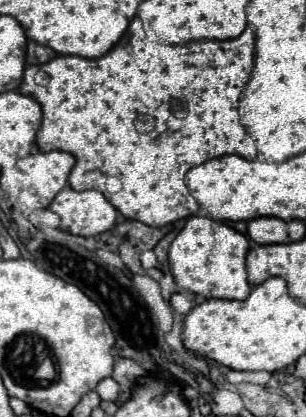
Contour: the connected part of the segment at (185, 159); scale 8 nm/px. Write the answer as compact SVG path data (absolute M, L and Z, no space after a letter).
M135 17L127 29L127 33L123 35L123 39L103 57L99 59L85 59L85 57L77 57L77 55L57 55L55 59L51 59L49 63L43 65L31 65L25 69L25 77L21 83L21 93L23 95L31 95L41 103L43 109L43 123L41 129L37 133L37 145L41 151L67 151L75 157L75 167L69 175L69 183L75 191L85 191L85 189L99 189L107 201L127 219L137 219L145 225L151 227L163 227L173 221L179 219L187 219L193 215L200 217L209 217L207 215L199 215L201 205L193 199L193 195L189 193L187 185L185 185L185 175L189 169L213 159L213 157L221 157L221 155L241 155L245 159L255 159L257 157L257 147L255 141L251 139L251 135L247 133L247 129L241 125L239 119L239 97L243 93L243 87L247 85L247 79L251 79L251 67L255 65L255 29L247 27L239 37L235 39L227 39L227 41L215 41L215 39L205 39L205 41L191 41L185 45L167 45L167 43L153 43L145 37L143 31L143 21L139 17Z

